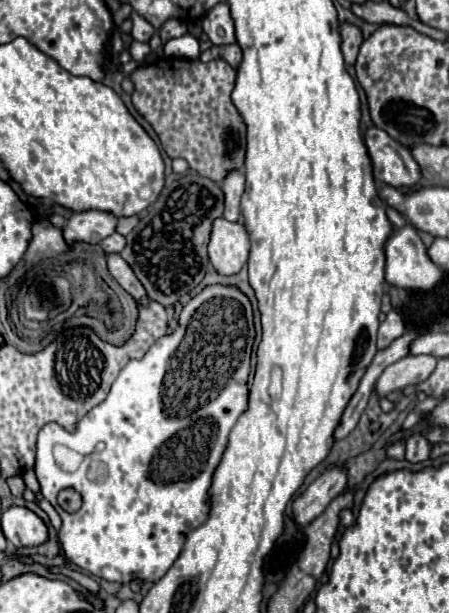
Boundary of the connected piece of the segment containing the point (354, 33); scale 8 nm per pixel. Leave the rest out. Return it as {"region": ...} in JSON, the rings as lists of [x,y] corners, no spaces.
{"region":[[[341,22],[339,32],[341,32],[341,50],[343,50],[343,56],[345,56],[345,62],[355,64],[359,46],[363,44],[363,34],[357,26],[353,26],[349,22]]]}

